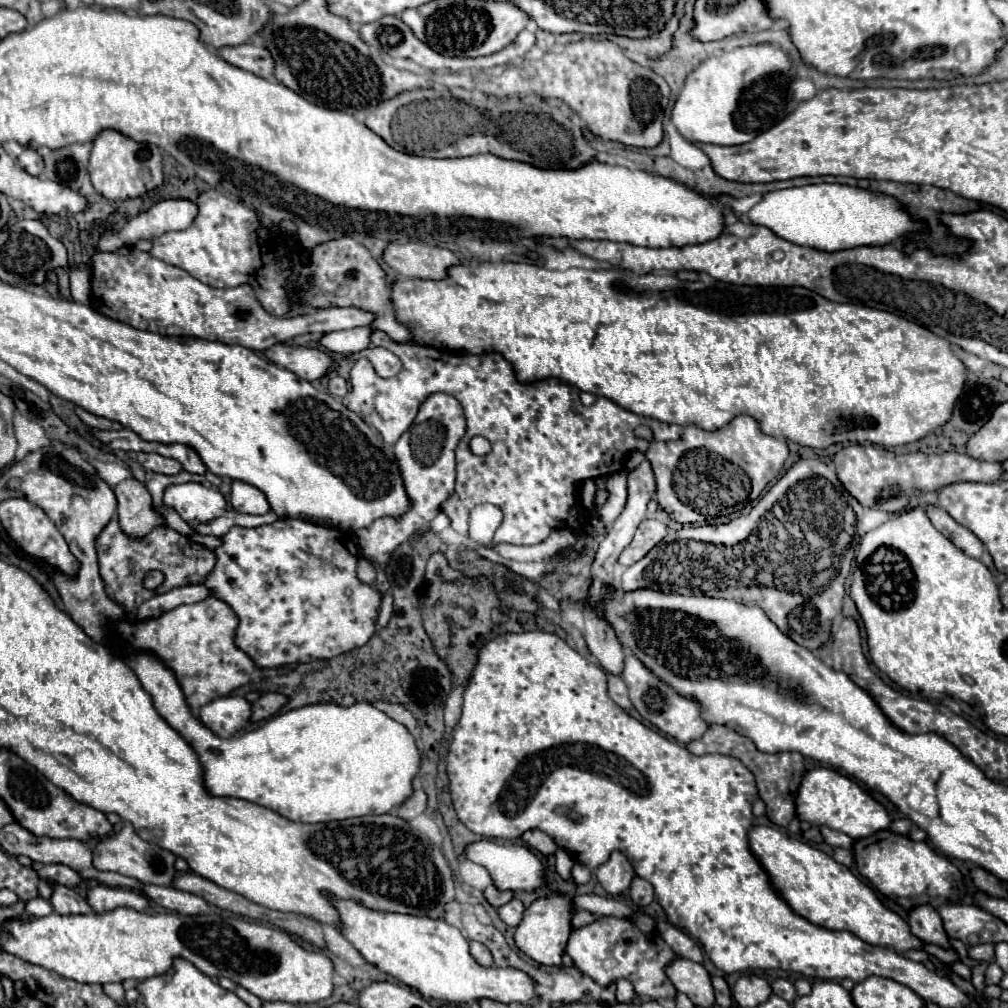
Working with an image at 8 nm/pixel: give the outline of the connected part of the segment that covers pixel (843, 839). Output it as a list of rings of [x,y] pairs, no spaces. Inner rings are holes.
[[[823,826],[823,828],[821,828],[821,834],[823,834],[825,842],[827,842],[829,846],[833,846],[833,848],[847,848],[847,850],[853,848],[853,838],[849,838],[849,836],[843,834],[843,832],[837,832],[837,830],[831,830],[831,828]]]

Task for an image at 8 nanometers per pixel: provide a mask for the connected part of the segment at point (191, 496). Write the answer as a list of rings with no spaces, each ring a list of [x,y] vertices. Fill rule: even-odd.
[[[199,482],[171,484],[165,488],[165,506],[177,510],[185,522],[209,522],[225,514],[225,498],[219,490],[205,488]]]

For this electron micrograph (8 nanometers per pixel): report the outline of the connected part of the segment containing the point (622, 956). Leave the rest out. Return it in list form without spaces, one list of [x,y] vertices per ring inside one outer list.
[[[599,918],[589,926],[573,930],[567,944],[567,954],[573,958],[573,964],[601,988],[627,978],[631,980],[637,996],[647,996],[649,1000],[675,1000],[677,996],[677,990],[665,974],[665,966],[669,966],[677,954],[659,934],[647,936],[627,918]]]

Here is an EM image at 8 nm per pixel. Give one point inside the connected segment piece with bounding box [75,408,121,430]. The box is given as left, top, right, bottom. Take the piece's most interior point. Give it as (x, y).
(91, 420)

